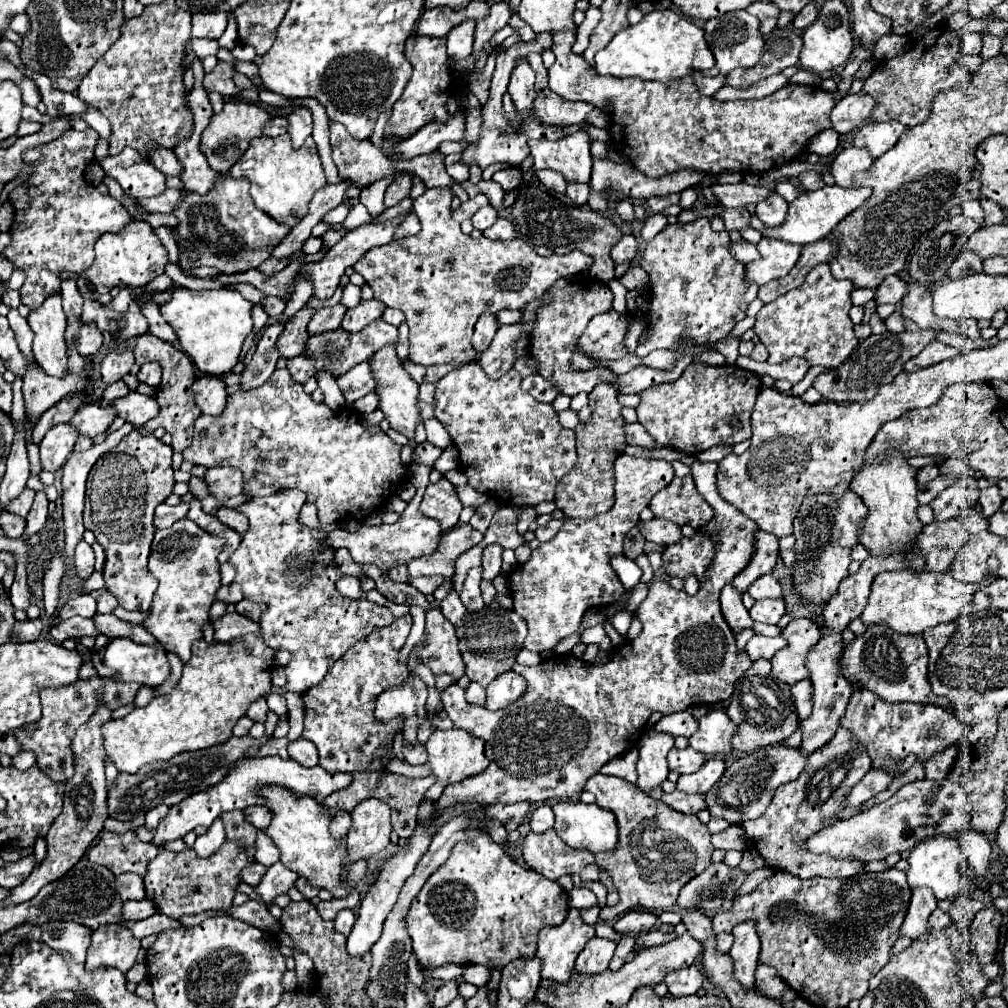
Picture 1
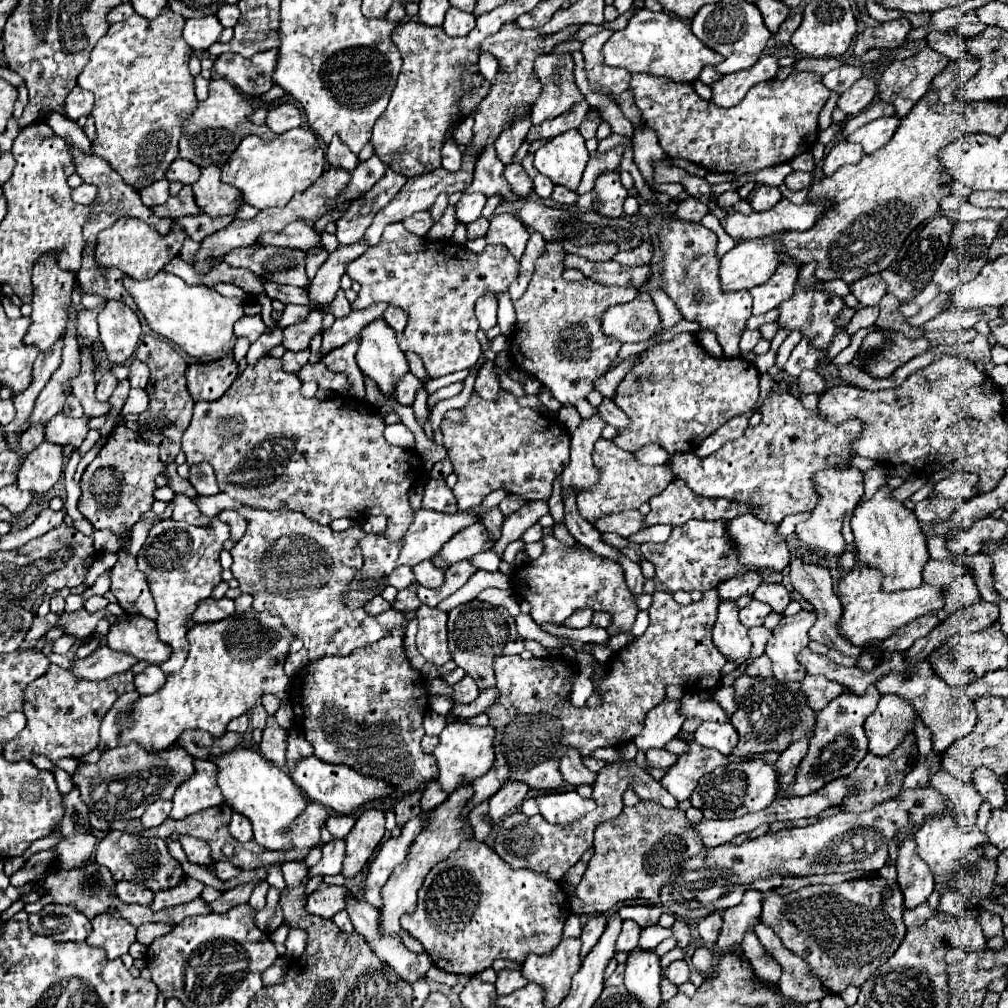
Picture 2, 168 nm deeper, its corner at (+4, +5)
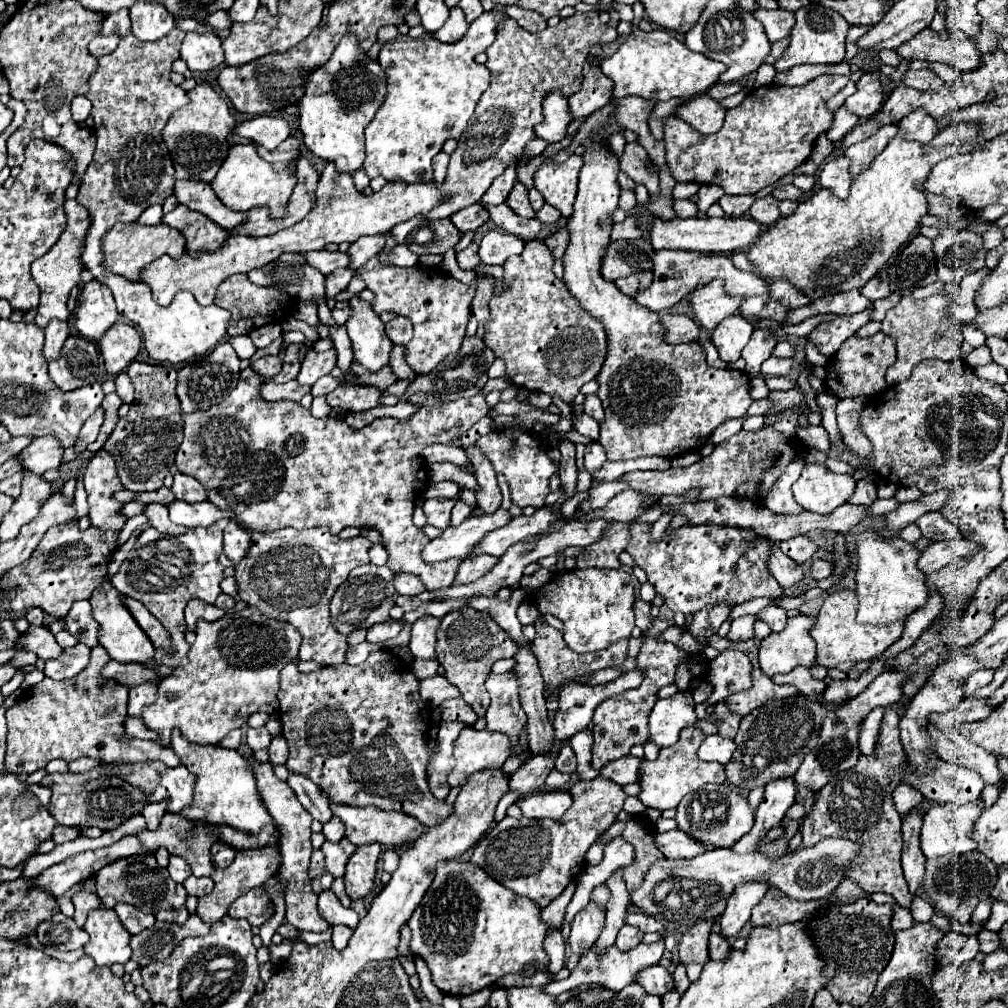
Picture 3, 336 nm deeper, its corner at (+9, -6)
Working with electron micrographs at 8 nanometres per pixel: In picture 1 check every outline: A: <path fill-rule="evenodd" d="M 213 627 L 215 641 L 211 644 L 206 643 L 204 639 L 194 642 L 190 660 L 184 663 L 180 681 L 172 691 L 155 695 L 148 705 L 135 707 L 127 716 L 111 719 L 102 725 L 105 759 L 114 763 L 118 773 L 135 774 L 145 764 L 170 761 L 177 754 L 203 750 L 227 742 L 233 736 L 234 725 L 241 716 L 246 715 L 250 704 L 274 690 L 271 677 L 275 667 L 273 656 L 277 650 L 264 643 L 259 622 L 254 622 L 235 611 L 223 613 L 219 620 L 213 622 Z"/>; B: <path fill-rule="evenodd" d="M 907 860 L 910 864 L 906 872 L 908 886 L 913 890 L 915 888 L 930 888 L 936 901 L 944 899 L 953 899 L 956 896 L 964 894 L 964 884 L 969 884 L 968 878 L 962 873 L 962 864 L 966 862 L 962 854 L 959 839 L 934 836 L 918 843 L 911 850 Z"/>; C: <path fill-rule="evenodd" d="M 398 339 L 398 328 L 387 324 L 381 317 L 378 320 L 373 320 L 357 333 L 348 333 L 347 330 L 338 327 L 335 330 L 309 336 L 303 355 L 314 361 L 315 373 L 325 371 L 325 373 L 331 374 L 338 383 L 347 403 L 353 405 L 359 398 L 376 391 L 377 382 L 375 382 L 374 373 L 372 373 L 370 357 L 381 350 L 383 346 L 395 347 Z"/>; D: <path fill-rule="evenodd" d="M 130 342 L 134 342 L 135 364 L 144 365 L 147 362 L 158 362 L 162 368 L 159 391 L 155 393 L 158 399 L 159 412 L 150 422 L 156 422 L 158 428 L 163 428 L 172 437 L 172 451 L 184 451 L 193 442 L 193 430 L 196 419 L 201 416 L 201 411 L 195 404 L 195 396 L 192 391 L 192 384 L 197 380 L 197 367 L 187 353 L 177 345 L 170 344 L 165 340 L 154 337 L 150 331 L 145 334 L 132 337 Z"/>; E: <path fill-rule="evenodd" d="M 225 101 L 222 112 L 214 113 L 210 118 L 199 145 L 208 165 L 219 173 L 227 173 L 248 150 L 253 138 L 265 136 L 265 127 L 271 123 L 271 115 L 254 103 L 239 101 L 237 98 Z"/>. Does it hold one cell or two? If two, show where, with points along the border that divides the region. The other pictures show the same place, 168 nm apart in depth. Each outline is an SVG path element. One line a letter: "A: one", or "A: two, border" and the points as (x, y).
A: two, border (262, 637), (249, 633), (227, 642), (215, 641)
B: one
C: two, border (368, 361), (364, 360), (354, 365), (335, 378)
D: one
E: one

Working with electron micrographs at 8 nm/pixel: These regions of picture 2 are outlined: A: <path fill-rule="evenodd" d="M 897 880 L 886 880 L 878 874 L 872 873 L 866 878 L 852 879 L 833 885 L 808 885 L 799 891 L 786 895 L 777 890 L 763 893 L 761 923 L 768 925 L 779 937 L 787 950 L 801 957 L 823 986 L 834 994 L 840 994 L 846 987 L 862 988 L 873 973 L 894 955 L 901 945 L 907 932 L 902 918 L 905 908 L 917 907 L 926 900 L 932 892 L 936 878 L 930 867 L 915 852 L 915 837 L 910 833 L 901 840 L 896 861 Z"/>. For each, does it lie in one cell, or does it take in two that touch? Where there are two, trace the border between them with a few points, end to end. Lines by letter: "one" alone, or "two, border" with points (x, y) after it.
A: two, border (897, 880), (896, 882), (902, 894), (905, 907)

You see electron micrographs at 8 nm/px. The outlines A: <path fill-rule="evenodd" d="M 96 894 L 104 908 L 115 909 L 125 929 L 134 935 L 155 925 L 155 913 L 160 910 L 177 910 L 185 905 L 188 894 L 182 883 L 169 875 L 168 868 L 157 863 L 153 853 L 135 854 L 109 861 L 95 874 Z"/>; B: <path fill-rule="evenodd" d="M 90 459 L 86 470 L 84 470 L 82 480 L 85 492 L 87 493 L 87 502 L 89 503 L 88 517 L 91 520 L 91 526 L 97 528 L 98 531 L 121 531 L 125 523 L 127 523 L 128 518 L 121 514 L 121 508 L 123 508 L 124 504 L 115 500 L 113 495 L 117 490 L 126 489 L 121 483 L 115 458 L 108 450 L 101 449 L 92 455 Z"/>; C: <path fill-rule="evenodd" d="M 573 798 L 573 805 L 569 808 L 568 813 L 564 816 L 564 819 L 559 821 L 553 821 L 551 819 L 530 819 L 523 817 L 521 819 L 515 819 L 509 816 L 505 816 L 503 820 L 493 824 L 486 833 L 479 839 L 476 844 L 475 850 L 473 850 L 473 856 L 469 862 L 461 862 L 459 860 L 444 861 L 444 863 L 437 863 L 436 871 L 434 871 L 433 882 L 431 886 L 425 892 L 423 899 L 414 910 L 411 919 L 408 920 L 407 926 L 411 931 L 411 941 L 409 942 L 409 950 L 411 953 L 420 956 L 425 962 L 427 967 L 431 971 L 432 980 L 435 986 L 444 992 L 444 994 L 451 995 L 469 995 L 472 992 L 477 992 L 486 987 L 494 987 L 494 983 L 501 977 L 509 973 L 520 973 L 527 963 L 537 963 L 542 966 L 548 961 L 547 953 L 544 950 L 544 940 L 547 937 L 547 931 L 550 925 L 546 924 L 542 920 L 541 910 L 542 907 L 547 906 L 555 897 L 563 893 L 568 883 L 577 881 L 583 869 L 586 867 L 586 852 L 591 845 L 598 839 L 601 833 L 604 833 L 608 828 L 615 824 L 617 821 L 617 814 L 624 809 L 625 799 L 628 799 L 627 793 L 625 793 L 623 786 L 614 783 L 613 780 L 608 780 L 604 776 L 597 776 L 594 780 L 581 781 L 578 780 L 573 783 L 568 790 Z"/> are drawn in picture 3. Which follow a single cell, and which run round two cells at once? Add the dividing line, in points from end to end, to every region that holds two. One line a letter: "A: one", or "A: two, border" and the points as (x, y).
A: two, border (114, 908), (118, 902), (124, 901), (153, 914)
B: one
C: two, border (469, 861), (476, 863), (494, 879), (516, 893), (533, 899), (542, 906)

